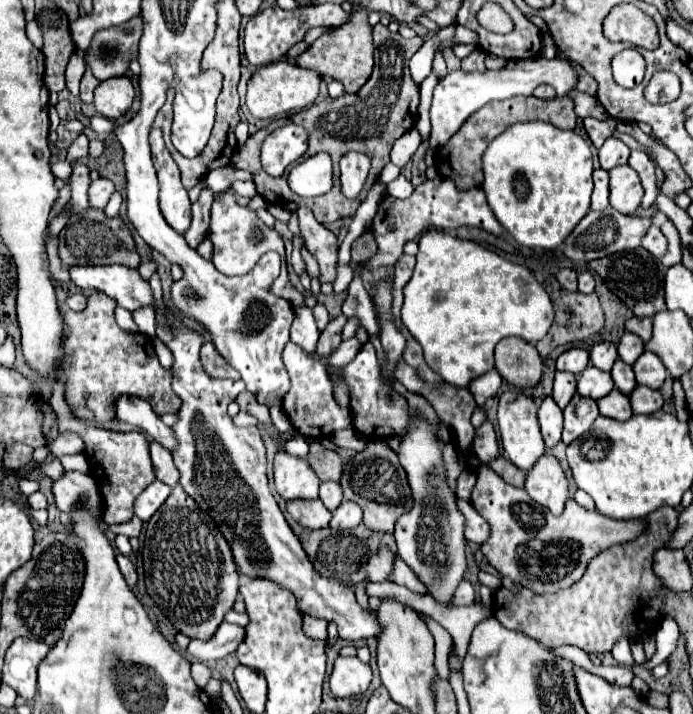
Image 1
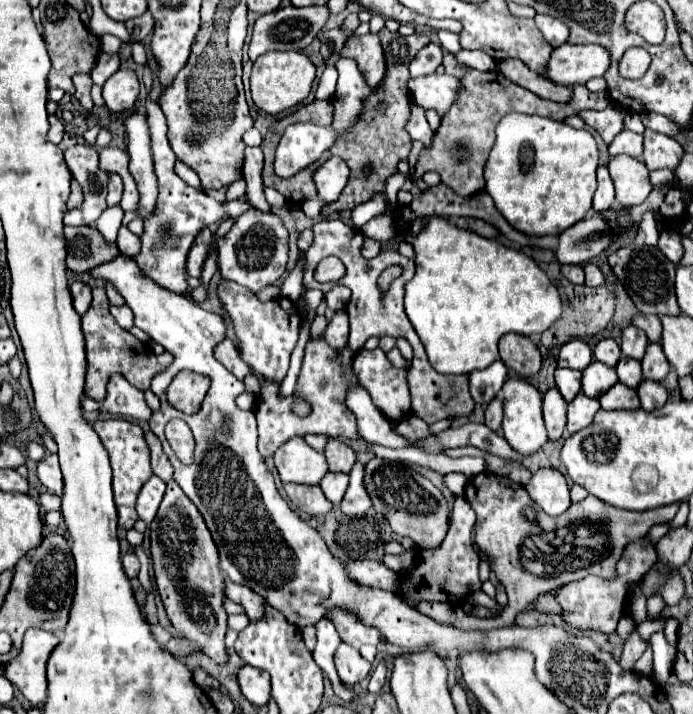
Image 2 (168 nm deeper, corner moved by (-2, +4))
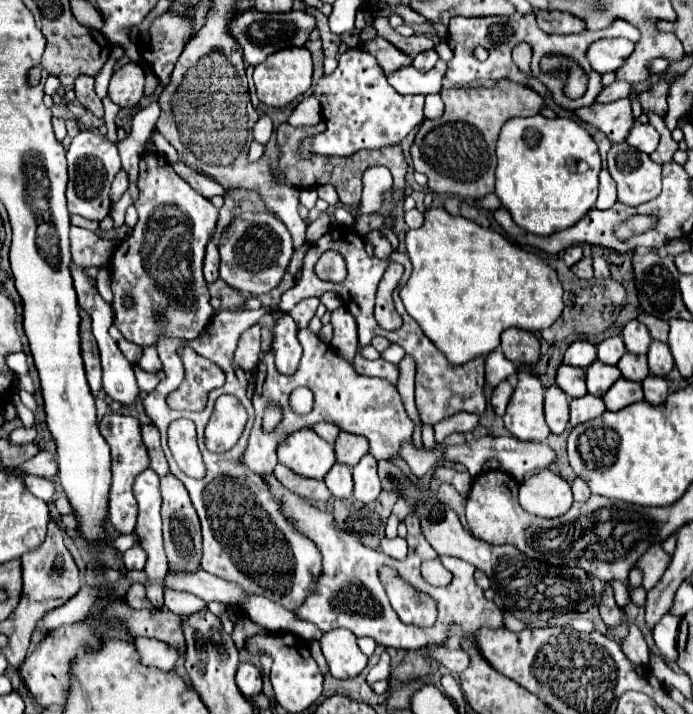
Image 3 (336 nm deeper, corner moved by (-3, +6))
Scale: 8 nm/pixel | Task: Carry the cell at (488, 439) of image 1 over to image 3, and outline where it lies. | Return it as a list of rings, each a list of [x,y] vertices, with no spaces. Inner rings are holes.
[[[503,380],[503,382],[499,382],[499,386],[495,386],[493,396],[491,396],[491,406],[495,408],[497,416],[505,414],[505,408],[507,408],[507,402],[509,402],[511,394],[513,394],[511,380]]]

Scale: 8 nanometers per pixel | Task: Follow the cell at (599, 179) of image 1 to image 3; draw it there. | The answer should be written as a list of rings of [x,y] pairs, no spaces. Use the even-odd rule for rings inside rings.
[[[607,168],[601,170],[599,174],[599,198],[597,198],[597,204],[595,208],[599,210],[607,210],[609,206],[613,206],[617,202],[617,188],[615,188],[615,182],[611,178],[611,174],[607,172]]]

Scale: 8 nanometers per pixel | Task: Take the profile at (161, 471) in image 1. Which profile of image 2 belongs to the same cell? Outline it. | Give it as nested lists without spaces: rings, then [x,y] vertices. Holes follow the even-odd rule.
[[[146,432],[146,442],[150,446],[152,452],[152,470],[158,478],[162,478],[164,482],[170,482],[174,476],[174,468],[166,456],[166,452],[162,450],[162,444],[158,440],[158,436],[154,432]]]

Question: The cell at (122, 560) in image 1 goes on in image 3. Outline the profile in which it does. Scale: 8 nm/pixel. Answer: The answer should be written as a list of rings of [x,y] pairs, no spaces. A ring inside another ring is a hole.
[[[133,546],[133,548],[129,548],[123,554],[123,562],[125,562],[125,568],[127,570],[143,570],[145,568],[145,562],[147,562],[147,554],[145,554],[143,548]]]

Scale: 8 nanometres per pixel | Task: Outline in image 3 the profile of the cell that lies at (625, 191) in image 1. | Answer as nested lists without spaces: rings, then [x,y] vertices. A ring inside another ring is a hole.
[[[627,142],[613,144],[607,162],[609,174],[617,182],[619,202],[639,206],[661,194],[661,166]]]

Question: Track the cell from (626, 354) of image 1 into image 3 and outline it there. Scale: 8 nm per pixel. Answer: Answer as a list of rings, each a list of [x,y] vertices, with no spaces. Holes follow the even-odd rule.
[[[631,320],[623,328],[623,342],[627,346],[627,352],[631,352],[631,354],[647,354],[649,344],[651,344],[651,336],[649,336],[647,326],[643,326],[637,320]]]

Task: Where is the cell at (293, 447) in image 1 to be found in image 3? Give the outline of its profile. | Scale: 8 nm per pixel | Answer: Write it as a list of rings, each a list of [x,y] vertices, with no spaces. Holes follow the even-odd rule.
[[[319,422],[319,424],[313,426],[313,430],[315,430],[321,438],[325,438],[329,444],[333,444],[335,438],[337,438],[337,434],[341,432],[339,426],[335,426],[333,422]]]

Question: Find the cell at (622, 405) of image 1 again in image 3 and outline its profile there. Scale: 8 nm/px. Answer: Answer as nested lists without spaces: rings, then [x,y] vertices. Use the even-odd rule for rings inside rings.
[[[619,378],[605,394],[603,394],[605,406],[611,412],[617,412],[629,404],[635,404],[643,400],[643,388],[639,382],[627,382],[625,378]]]

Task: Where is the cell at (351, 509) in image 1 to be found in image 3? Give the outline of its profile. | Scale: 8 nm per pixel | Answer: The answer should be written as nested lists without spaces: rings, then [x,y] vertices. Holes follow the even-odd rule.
[[[365,454],[357,466],[353,466],[355,490],[353,496],[359,502],[373,502],[381,492],[381,482],[377,476],[377,460],[371,454]]]

